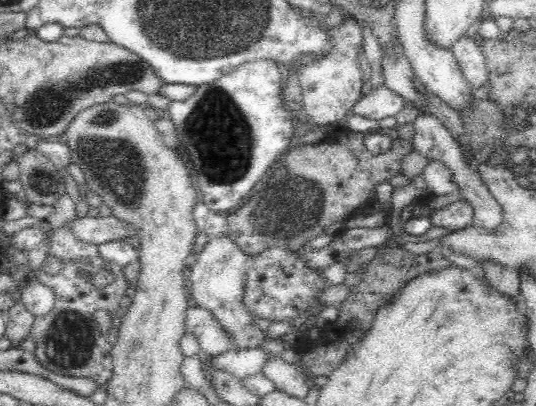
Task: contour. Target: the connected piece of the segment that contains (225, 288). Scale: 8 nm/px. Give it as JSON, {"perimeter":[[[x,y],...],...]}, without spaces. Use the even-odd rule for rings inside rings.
{"perimeter":[[[229,237],[208,239],[188,273],[191,278],[191,295],[195,304],[205,308],[219,321],[219,324],[231,335],[237,349],[257,348],[265,337],[263,331],[251,325],[253,316],[243,305],[243,278],[248,255]]]}

